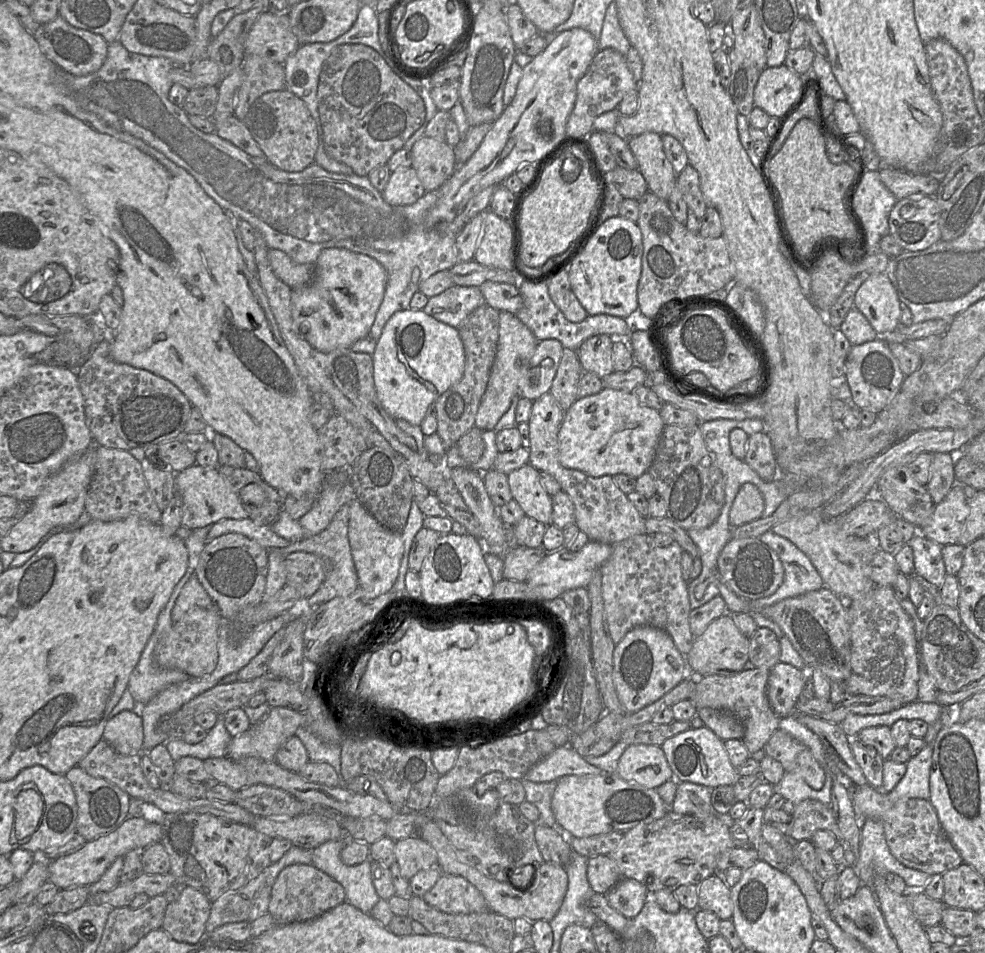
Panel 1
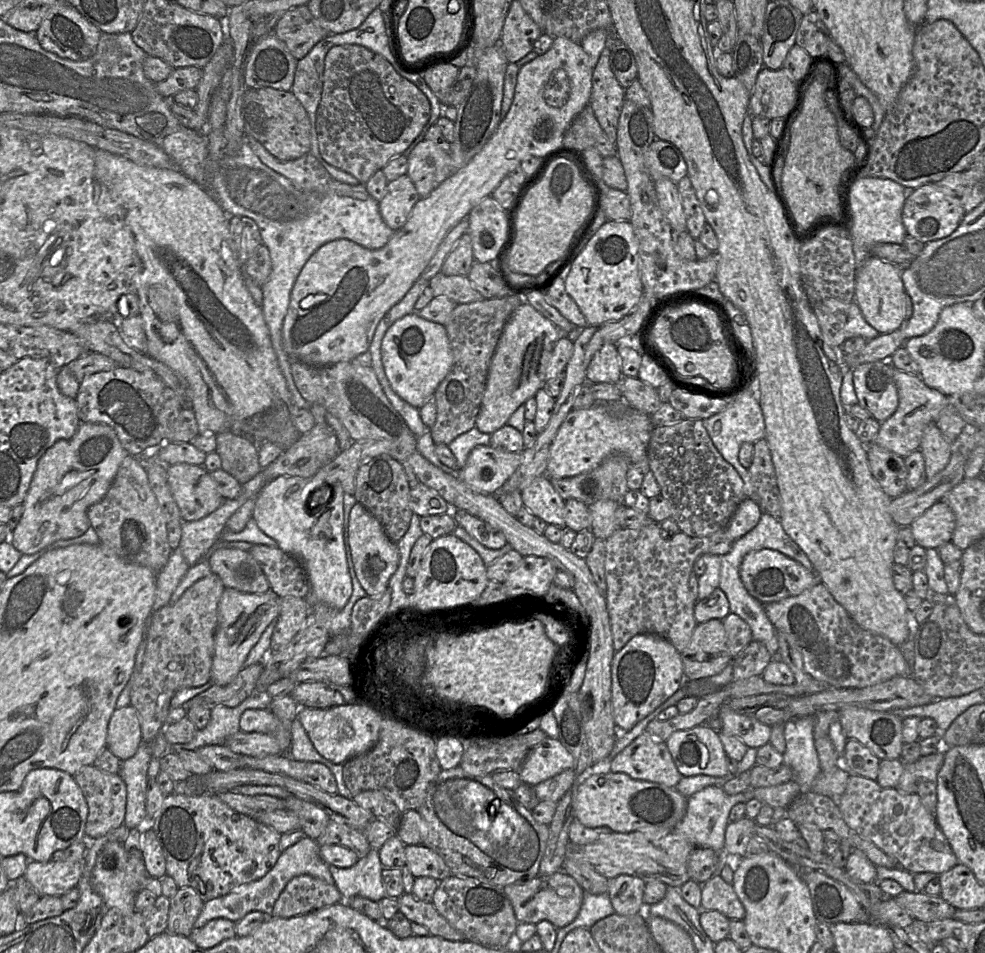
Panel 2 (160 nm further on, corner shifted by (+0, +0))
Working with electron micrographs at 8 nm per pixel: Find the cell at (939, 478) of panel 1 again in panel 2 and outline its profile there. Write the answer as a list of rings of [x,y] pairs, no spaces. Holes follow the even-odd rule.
[[[929,423],[924,429],[919,450],[924,458],[926,479],[930,479],[946,467],[953,445],[944,438],[935,423]]]

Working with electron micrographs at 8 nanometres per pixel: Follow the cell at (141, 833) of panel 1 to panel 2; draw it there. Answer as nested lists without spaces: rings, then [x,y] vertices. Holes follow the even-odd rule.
[[[49,860],[28,861],[23,878],[41,896],[59,896],[76,887],[82,874],[82,862]]]

